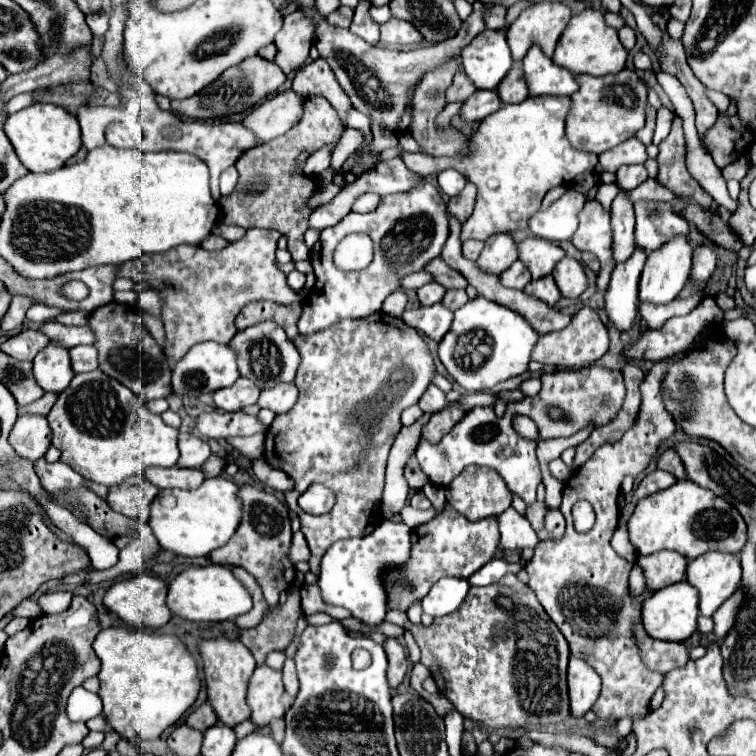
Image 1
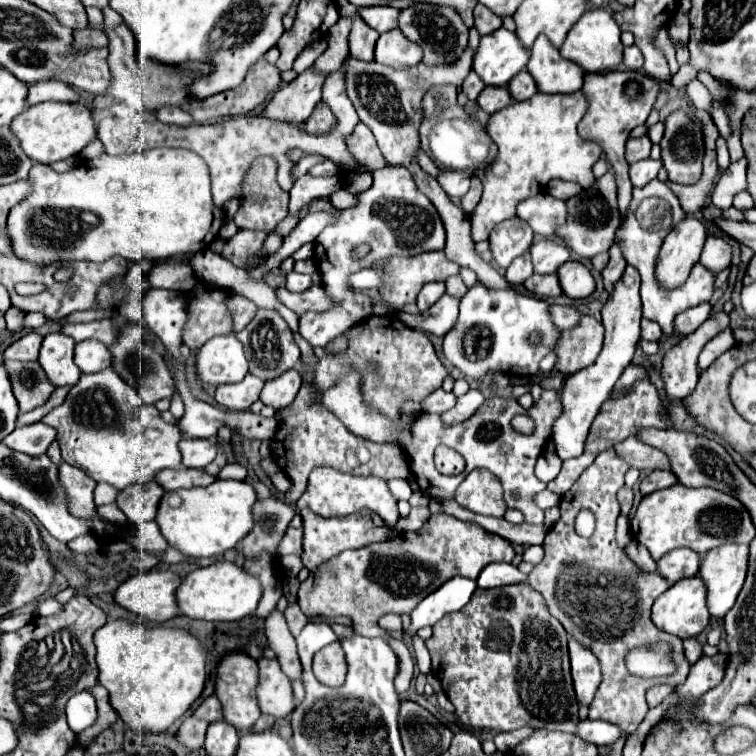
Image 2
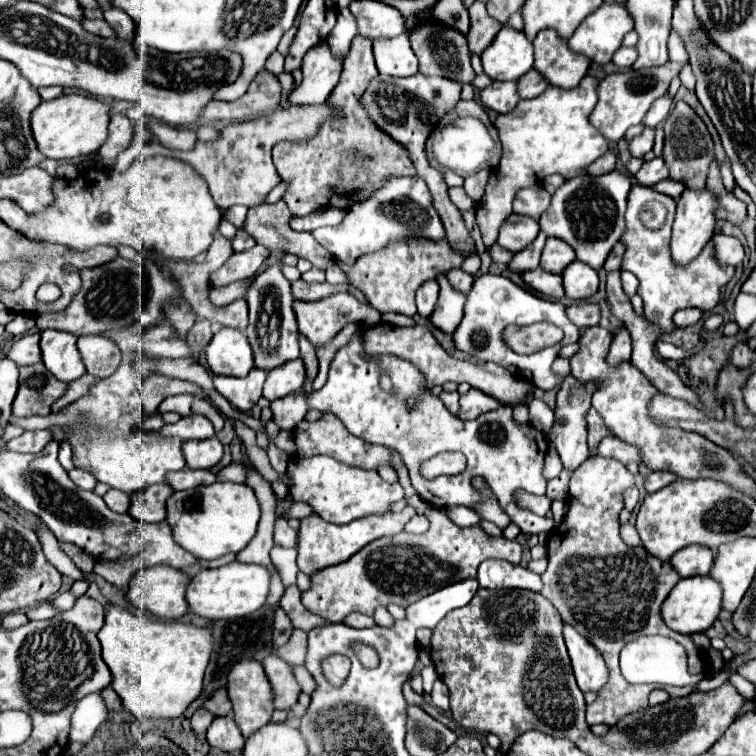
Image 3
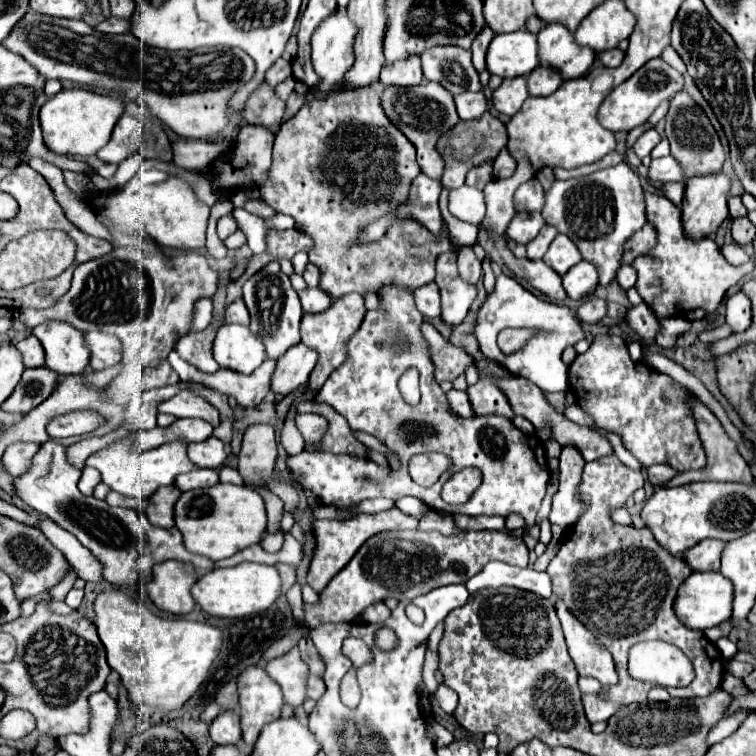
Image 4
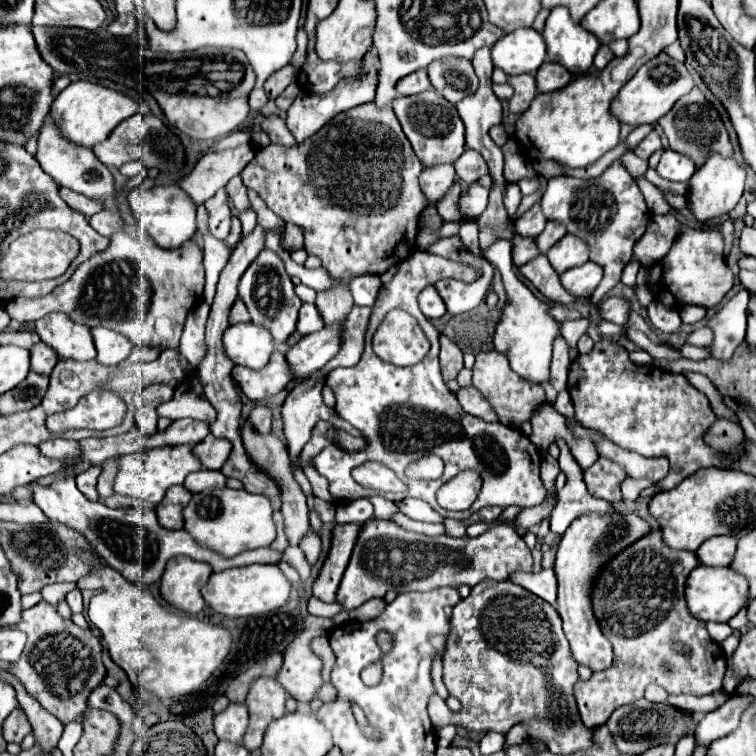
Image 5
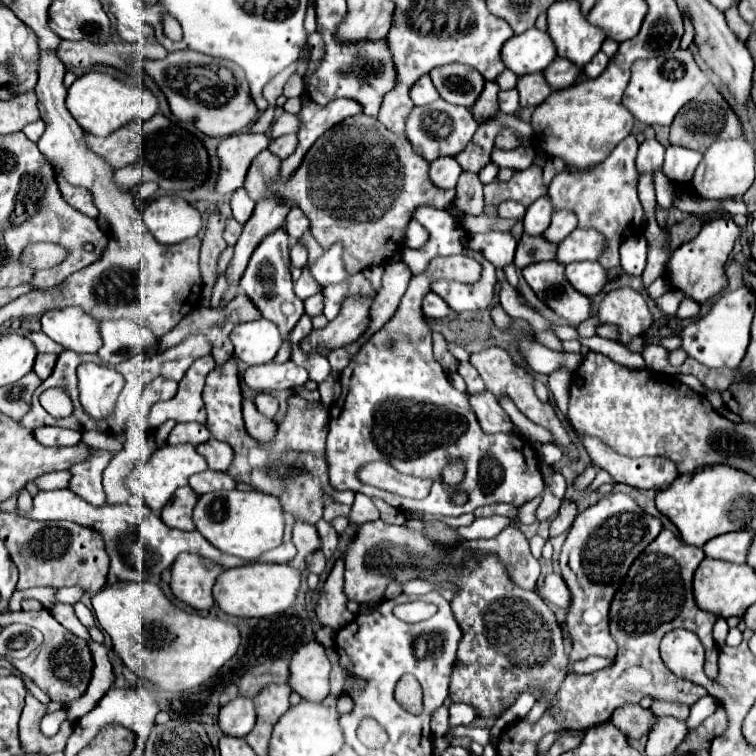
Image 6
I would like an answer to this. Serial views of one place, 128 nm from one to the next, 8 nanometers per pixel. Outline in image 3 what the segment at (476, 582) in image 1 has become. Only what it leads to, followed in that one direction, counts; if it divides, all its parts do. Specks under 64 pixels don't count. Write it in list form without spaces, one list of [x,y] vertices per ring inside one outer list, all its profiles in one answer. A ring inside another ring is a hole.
[[[484,560],[476,578],[482,588],[526,588],[534,592],[542,590],[542,580],[538,574],[522,566],[514,566],[506,560]]]

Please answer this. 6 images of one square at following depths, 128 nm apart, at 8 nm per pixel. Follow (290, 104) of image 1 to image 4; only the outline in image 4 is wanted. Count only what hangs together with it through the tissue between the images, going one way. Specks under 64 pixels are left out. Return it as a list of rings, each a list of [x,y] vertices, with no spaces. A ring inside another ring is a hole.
[[[346,10],[334,12],[316,28],[312,36],[312,68],[318,74],[320,84],[316,84],[316,90],[310,92],[328,92],[332,84],[340,84],[340,80],[344,80],[344,72],[348,72],[348,68],[352,68],[354,64],[354,36],[356,24],[348,20]]]

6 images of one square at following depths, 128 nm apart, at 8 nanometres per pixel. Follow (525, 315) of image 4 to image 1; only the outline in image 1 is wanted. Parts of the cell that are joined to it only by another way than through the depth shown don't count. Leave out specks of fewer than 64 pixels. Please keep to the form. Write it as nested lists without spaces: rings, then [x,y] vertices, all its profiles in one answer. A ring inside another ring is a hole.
[[[478,296],[454,312],[452,326],[438,344],[438,358],[464,390],[482,392],[494,388],[498,382],[524,374],[536,340],[538,334],[520,314]]]

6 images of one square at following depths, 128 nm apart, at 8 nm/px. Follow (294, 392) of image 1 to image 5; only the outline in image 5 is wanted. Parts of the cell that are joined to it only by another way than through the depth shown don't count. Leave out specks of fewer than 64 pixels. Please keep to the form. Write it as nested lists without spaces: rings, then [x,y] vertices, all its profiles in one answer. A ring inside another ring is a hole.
[[[340,322],[324,326],[320,332],[312,332],[296,342],[286,352],[288,366],[294,378],[308,378],[312,372],[320,370],[338,350],[340,350]]]

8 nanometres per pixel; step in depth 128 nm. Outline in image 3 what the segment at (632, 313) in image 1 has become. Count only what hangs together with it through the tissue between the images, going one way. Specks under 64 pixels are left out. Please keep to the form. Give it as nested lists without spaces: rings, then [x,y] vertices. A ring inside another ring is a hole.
[[[622,270],[622,288],[624,288],[624,292],[632,298],[632,296],[636,294],[636,288],[638,288],[638,278],[636,278],[632,272]],[[620,326],[618,330],[612,332],[612,344],[610,344],[610,350],[608,350],[608,356],[606,356],[608,366],[618,366],[622,362],[628,362],[630,354],[632,354],[630,332],[628,332],[628,328]],[[566,376],[564,384],[560,384],[556,410],[554,410],[554,424],[548,432],[550,444],[558,450],[564,468],[574,470],[588,458],[588,446],[586,446],[586,414],[590,410],[592,394],[596,392],[596,382],[578,382],[574,376]]]

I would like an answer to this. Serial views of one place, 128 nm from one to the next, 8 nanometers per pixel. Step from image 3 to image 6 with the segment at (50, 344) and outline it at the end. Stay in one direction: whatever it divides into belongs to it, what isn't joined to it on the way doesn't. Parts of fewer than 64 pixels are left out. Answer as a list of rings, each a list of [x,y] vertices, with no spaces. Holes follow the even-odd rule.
[[[76,306],[48,310],[42,318],[42,332],[64,350],[78,354],[94,354],[100,348],[98,322]]]

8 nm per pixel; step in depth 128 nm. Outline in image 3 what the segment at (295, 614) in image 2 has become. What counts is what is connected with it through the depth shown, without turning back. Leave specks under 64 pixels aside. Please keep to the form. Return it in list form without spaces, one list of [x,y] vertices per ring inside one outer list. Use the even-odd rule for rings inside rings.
[[[294,628],[290,640],[280,648],[280,658],[288,664],[304,664],[306,658],[306,632]]]

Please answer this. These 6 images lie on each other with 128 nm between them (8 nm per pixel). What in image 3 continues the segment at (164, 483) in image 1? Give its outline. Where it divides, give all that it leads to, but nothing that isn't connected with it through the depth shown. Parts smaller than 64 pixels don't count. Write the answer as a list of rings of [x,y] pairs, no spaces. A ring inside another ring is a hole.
[[[178,470],[178,472],[168,472],[166,482],[172,486],[172,490],[188,490],[196,486],[208,486],[216,482],[216,476],[210,470]]]

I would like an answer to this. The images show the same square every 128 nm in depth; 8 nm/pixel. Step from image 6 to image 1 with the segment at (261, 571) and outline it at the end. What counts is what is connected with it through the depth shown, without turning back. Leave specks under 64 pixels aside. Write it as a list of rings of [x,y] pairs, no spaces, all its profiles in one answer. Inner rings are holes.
[[[208,564],[208,566],[190,566],[180,572],[168,586],[166,606],[172,614],[192,620],[192,622],[224,622],[234,620],[240,614],[246,614],[252,608],[252,598],[240,580],[234,578],[232,568]]]

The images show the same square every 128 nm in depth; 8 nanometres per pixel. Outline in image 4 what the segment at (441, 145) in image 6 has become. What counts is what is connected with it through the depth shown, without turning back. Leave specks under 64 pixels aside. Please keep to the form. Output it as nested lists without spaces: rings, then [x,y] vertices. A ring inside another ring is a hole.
[[[424,82],[424,84],[418,84],[416,88],[386,86],[384,92],[380,94],[380,106],[384,108],[384,114],[390,118],[390,122],[414,144],[420,170],[426,176],[440,180],[444,172],[444,160],[436,152],[436,142],[442,134],[454,128],[460,120],[452,94],[436,82]]]

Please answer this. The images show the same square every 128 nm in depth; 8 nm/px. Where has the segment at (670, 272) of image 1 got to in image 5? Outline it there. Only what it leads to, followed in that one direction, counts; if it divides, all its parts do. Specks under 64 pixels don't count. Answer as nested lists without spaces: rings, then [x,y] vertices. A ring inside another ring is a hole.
[[[718,154],[710,156],[702,168],[694,172],[694,176],[688,182],[688,208],[692,216],[700,222],[718,218],[728,214],[740,200],[744,192],[744,182],[746,182],[746,172],[744,168],[734,160],[734,158],[722,158]]]

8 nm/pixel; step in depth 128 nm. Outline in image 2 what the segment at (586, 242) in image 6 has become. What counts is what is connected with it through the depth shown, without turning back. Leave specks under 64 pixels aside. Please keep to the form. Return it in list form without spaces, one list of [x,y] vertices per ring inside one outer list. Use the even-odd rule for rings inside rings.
[[[544,238],[530,246],[530,256],[536,274],[554,274],[566,260],[570,260],[570,252],[558,240]]]

